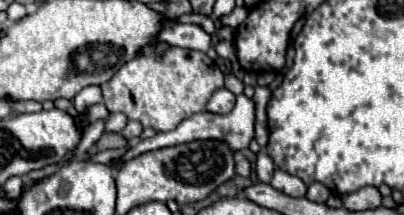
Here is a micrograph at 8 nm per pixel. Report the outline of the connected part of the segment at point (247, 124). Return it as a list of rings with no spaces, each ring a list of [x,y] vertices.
[[[238,95],[234,109],[230,113],[226,113],[226,115],[216,115],[216,113],[206,113],[206,111],[194,113],[192,117],[184,119],[176,129],[166,131],[166,133],[156,133],[154,137],[142,139],[138,145],[130,147],[128,153],[124,155],[124,161],[128,161],[130,157],[136,157],[136,155],[142,155],[146,151],[172,147],[172,145],[180,145],[180,143],[190,143],[190,141],[196,141],[196,139],[202,139],[202,141],[208,141],[208,139],[226,141],[232,151],[246,149],[250,145],[250,141],[254,139],[254,101],[248,99],[246,95]]]

